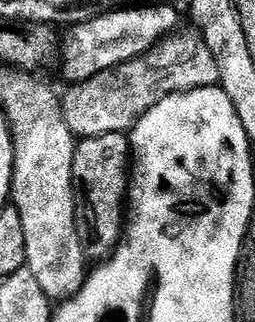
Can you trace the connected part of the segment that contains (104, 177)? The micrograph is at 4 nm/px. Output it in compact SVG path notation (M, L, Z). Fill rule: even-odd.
M114 132L81 139L76 145L74 170L79 191L88 199L88 224L92 227L92 248L100 258L111 257L126 228L126 205L130 200L130 169L134 144L125 133ZM125 208L125 216L124 216Z

